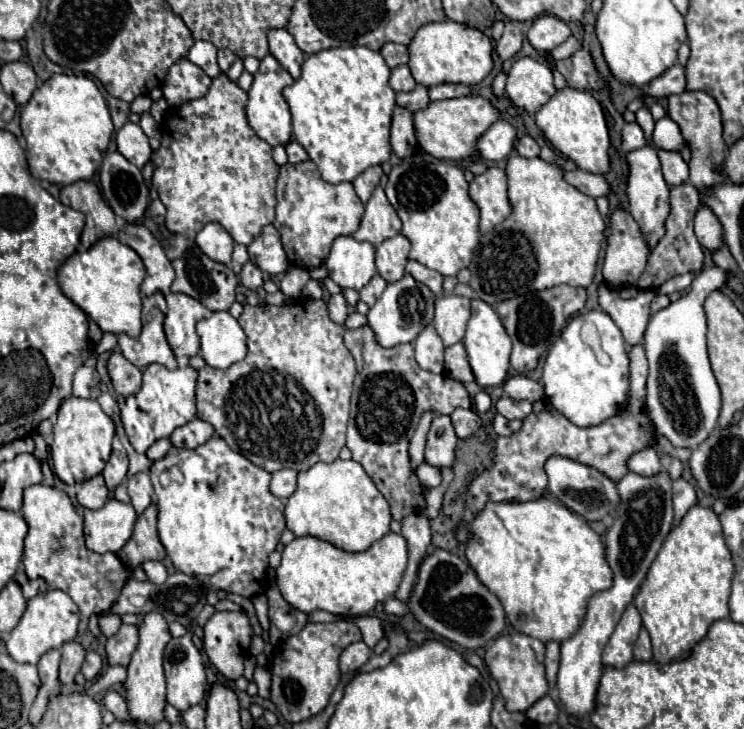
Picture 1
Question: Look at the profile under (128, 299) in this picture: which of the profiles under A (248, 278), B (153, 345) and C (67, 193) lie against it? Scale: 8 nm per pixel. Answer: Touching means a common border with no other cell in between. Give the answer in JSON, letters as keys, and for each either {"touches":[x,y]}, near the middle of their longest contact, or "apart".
{"A":"apart","B":{"touches":[141,322]},"C":{"touches":[105,236]}}

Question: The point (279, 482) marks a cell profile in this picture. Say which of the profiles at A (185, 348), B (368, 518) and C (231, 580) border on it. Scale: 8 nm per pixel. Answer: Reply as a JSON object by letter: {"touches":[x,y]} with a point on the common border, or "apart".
{"A":"apart","B":{"touches":[296,486]},"C":{"touches":[272,492]}}

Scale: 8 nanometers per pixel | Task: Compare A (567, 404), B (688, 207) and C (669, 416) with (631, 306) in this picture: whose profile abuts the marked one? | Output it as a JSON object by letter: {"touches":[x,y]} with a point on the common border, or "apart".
{"A":{"touches":[618,329]},"B":{"touches":[648,289]},"C":{"touches":[645,329]}}

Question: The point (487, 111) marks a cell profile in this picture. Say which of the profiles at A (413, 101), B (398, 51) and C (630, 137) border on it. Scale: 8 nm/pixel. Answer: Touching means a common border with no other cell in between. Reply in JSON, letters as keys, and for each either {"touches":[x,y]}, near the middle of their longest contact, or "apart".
{"A":{"touches":[424,108]},"B":"apart","C":"apart"}

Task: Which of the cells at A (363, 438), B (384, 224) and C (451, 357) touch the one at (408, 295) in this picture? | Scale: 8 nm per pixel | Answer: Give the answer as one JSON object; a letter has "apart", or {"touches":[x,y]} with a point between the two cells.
{"A":{"touches":[382,345]},"B":"apart","C":"apart"}

